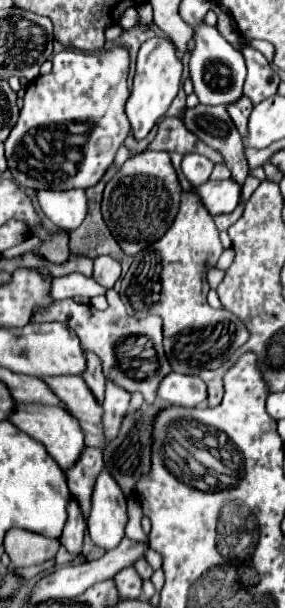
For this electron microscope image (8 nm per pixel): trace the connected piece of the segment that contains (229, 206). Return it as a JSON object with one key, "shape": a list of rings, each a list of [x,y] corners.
{"shape":[[[229,178],[229,180],[221,180],[221,182],[207,182],[201,184],[193,190],[203,206],[207,208],[207,212],[211,216],[217,214],[229,214],[235,210],[235,206],[239,204],[239,186]]]}

